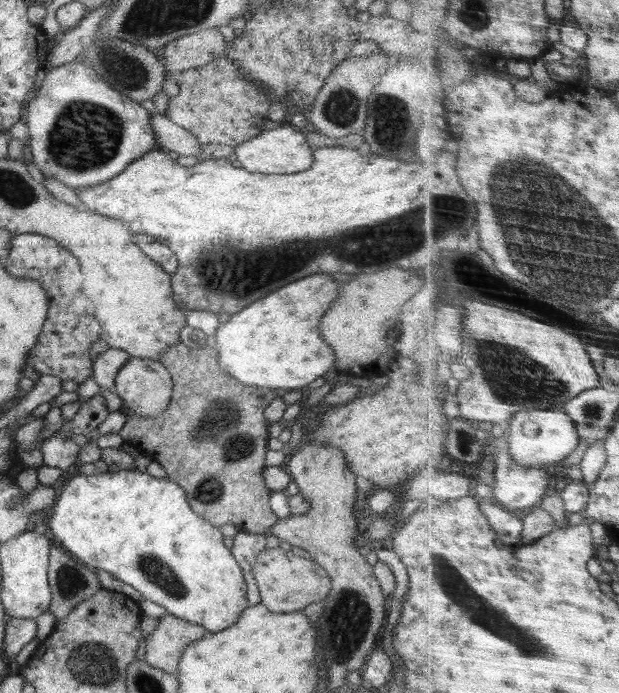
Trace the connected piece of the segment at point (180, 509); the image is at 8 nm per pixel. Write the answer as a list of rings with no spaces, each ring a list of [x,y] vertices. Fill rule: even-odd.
[[[114,468],[111,471],[103,473],[94,473],[93,475],[76,475],[70,479],[68,484],[64,485],[64,490],[56,504],[54,504],[54,512],[50,518],[50,528],[57,538],[57,542],[76,559],[79,564],[86,566],[95,566],[98,569],[105,570],[116,576],[118,580],[130,584],[136,592],[140,592],[142,597],[146,600],[150,600],[154,604],[164,607],[169,614],[176,616],[187,622],[198,624],[205,628],[206,632],[218,633],[225,628],[230,627],[241,616],[244,609],[247,608],[247,584],[243,577],[243,570],[240,568],[238,561],[232,555],[232,551],[226,544],[224,544],[223,534],[221,530],[206,521],[202,515],[194,512],[194,509],[190,508],[188,499],[186,499],[186,491],[176,484],[176,481],[172,482],[168,477],[164,479],[156,478],[146,473],[145,470],[131,470],[125,468]]]

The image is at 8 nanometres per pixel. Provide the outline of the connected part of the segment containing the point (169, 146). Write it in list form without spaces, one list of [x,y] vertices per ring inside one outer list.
[[[154,111],[150,114],[150,122],[164,151],[172,151],[185,157],[199,157],[202,145],[190,132],[174,124],[165,113]]]

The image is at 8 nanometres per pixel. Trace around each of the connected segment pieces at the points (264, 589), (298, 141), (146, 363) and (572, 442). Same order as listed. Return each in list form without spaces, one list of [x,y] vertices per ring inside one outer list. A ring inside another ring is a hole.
[[[280,546],[262,549],[251,572],[258,587],[261,604],[274,613],[302,611],[312,603],[323,601],[331,587],[331,577],[317,561],[296,556],[291,550],[285,551]]]
[[[285,125],[273,130],[268,129],[254,136],[252,140],[238,144],[238,147],[233,148],[233,154],[244,170],[262,175],[289,175],[304,172],[313,162],[313,151],[308,147],[302,130]]]
[[[130,357],[116,373],[115,391],[123,401],[123,411],[140,417],[156,417],[166,410],[173,391],[173,380],[165,366],[156,359]]]
[[[566,409],[524,410],[515,417],[510,425],[510,452],[514,460],[526,467],[544,467],[554,463],[564,462],[578,448],[580,433],[578,424]]]

